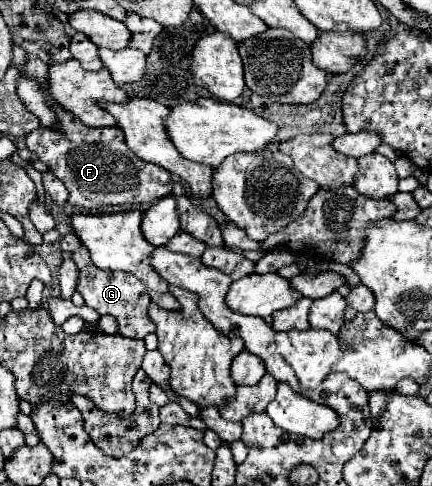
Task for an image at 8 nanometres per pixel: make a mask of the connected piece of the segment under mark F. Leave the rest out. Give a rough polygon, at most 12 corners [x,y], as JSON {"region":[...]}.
{"region":[[87,129],[25,141],[71,205],[151,205],[171,173],[135,157],[119,129]]}

